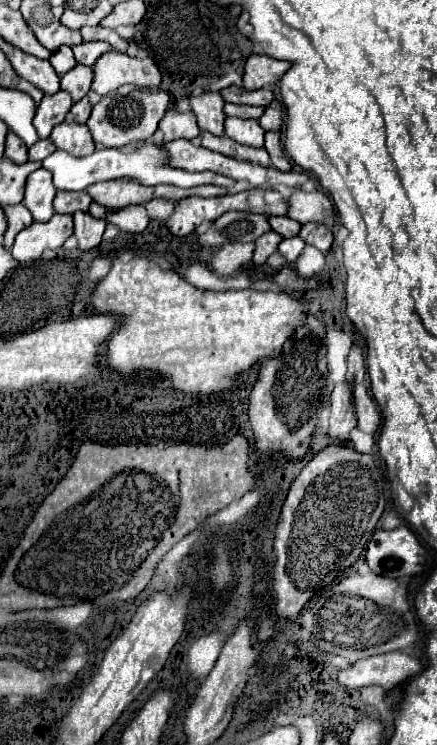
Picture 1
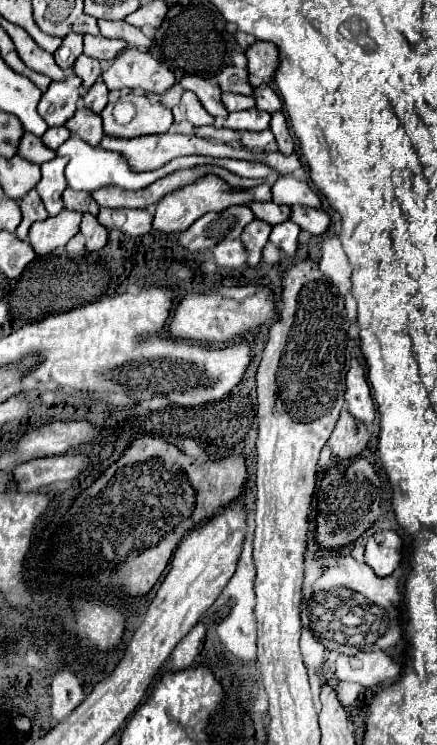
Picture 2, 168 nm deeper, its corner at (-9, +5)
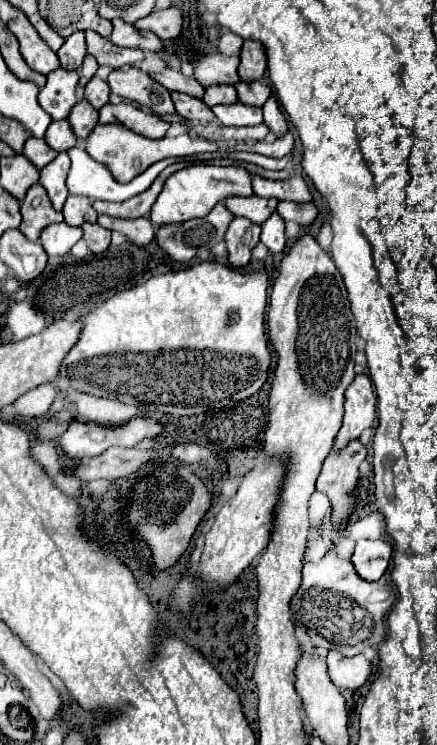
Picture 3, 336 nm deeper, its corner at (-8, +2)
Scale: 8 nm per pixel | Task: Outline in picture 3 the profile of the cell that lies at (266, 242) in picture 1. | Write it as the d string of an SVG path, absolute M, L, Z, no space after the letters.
M233 218L229 230L225 234L227 250L229 250L229 264L233 268L243 268L251 260L251 250L259 242L261 226L253 224L247 218Z

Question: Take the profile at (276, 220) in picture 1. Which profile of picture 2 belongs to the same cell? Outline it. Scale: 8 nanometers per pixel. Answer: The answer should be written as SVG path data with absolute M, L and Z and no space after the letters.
M250 203L250 209L254 211L254 215L258 215L258 219L278 225L284 221L290 221L290 207L286 205L276 205L276 203Z

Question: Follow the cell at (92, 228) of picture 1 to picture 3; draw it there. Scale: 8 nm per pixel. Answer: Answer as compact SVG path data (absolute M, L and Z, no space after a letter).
M83 224L83 240L87 242L89 250L99 254L99 252L105 252L107 246L109 246L109 240L111 240L111 232L101 228L99 224Z

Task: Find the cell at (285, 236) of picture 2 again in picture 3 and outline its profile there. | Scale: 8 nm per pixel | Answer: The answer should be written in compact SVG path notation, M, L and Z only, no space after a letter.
M273 212L265 222L263 222L263 232L261 232L261 242L273 252L283 252L285 248L285 222L283 218Z

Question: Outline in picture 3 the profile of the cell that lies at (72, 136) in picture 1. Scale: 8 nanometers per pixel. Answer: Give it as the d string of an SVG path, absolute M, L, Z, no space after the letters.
M81 100L71 108L71 114L67 120L69 120L75 136L79 140L85 140L85 136L91 134L93 126L97 126L97 118L99 118L97 110L87 100Z

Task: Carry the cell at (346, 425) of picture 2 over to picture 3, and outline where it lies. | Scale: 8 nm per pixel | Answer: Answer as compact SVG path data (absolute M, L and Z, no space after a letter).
M355 440L349 442L343 450L331 452L321 468L317 478L317 490L325 492L331 500L331 522L335 530L343 530L349 524L357 496L355 488L359 482L359 464L365 460L365 446Z

